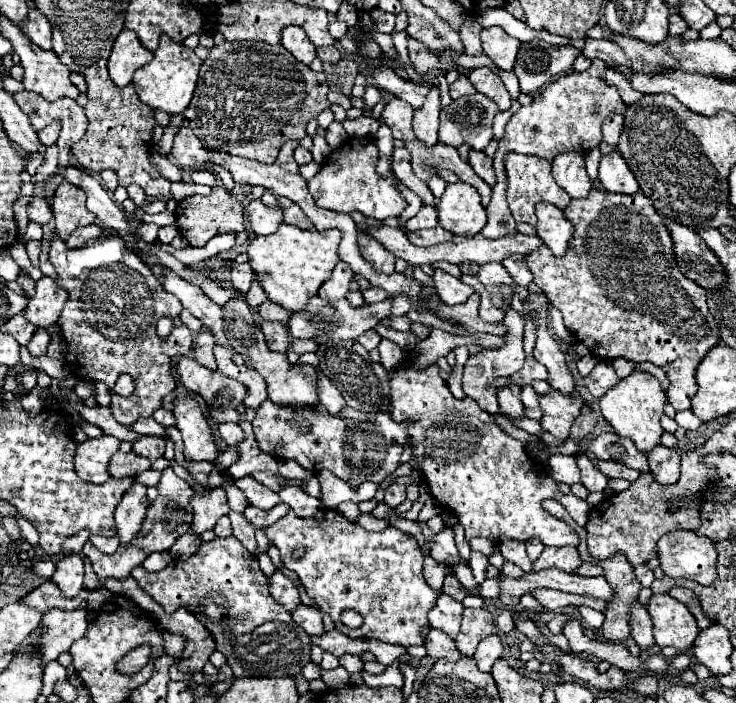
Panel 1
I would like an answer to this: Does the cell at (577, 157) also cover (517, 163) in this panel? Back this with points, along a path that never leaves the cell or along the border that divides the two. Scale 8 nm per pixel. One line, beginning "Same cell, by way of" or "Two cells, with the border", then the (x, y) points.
Two cells, with the border (551, 161), (552, 175), (555, 182), (572, 199)

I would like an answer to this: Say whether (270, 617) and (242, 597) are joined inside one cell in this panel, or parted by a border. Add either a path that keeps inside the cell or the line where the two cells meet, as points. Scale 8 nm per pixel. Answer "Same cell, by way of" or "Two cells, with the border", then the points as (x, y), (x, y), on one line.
Same cell, by way of (253, 610)

